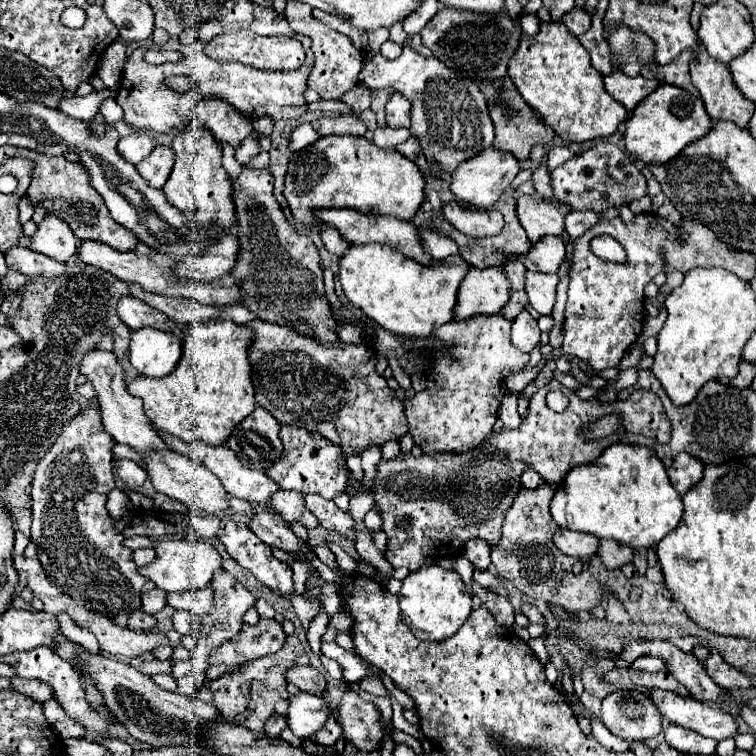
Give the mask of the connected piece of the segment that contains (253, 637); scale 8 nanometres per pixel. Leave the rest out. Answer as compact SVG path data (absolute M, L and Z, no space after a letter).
M259 618L257 624L243 624L233 638L217 646L209 656L209 664L245 664L281 650L283 644L283 626L275 618Z

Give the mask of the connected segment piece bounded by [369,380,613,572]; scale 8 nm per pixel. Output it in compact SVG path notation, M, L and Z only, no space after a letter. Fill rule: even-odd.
M551 380L547 386L543 386L539 392L533 394L531 404L527 408L525 420L521 424L519 430L507 430L503 428L501 432L493 432L479 448L475 448L473 452L465 452L465 454L423 454L419 458L411 456L411 454L399 454L393 460L381 460L377 464L377 476L373 478L373 486L371 486L371 496L375 500L375 506L379 508L379 514L383 518L383 532L387 534L387 552L385 558L395 566L405 566L411 572L421 568L423 560L427 556L455 556L461 546L469 540L469 538L483 538L487 540L491 546L499 542L501 538L501 522L505 512L509 510L513 498L517 496L517 490L521 486L521 470L525 464L531 464L539 476L547 482L559 484L561 478L567 476L567 472L579 464L587 464L587 462L595 462L599 458L601 452L587 452L587 440L585 440L585 430L587 430L587 422L595 420L595 418L603 418L607 414L611 414L613 404L607 406L599 406L595 400L587 402L575 396L573 390L559 386L557 380ZM553 388L561 388L563 394L569 398L569 406L565 412L557 414L553 410L549 410L545 406L545 396L549 390ZM401 516L411 516L411 528L399 530L395 526L395 522Z

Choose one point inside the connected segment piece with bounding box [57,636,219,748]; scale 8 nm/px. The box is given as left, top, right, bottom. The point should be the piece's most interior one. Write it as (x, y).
(161, 718)

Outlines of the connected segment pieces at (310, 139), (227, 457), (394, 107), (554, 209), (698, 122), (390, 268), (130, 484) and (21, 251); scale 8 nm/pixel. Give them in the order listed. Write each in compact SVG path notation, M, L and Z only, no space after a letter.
M301 124L291 134L291 144L313 144L319 138L319 134L311 128L311 124Z
M163 434L163 440L165 444L169 446L169 450L175 450L179 454L185 454L197 462L201 462L205 468L209 468L225 486L225 490L235 496L235 498L241 498L241 500L249 500L249 502L259 502L259 504L269 504L273 494L279 492L279 484L275 484L275 480L271 480L267 474L263 472L255 472L255 470L249 470L249 468L243 468L243 464L239 462L239 458L235 456L235 452L231 452L227 446L209 446L209 444L203 444L201 440L197 442L191 442L191 444L185 444L183 440L175 438L175 436L169 436L169 434Z
M393 92L389 96L387 108L385 108L385 122L391 128L409 128L409 108L411 104L401 92Z
M533 194L517 200L517 218L533 244L549 234L561 236L565 230L563 220L567 210L569 206L561 204L557 198L541 200L537 194Z
M661 84L647 100L639 102L639 108L625 120L625 148L629 154L645 164L665 164L677 156L691 140L705 136L711 130L711 118L705 112L701 98L669 84Z
M387 244L351 246L339 258L339 282L349 302L381 328L411 338L427 338L435 328L453 320L457 288L467 272L469 264L461 256L423 266L395 252L395 248L387 248Z
M117 460L115 470L117 470L117 476L123 480L123 484L131 490L141 488L147 480L147 472L131 460Z
M11 248L5 254L7 268L21 272L25 278L45 278L45 280L55 280L59 278L67 264L59 264L57 260L51 260L49 256L43 256L39 252L31 252L29 248Z

